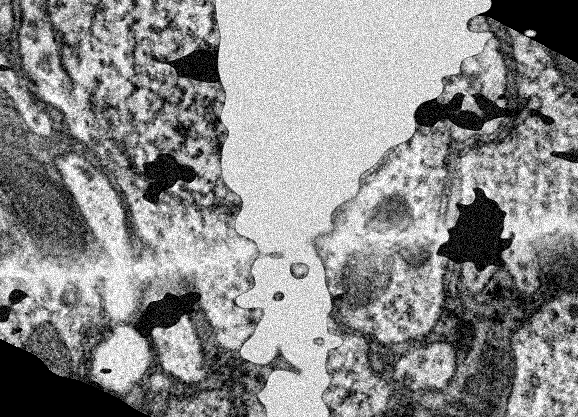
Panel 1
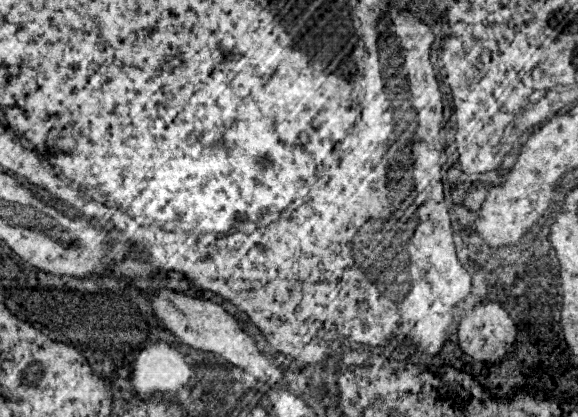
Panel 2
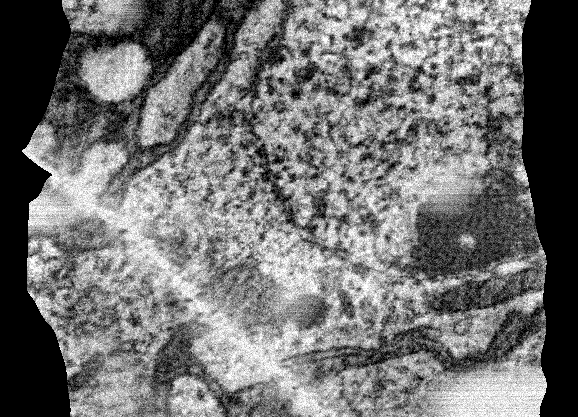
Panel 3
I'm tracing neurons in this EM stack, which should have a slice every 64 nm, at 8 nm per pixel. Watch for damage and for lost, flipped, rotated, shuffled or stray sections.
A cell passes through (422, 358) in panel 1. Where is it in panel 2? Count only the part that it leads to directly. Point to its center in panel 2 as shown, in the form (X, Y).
(487, 332)

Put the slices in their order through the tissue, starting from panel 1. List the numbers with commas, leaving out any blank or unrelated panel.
1, 3, 2

